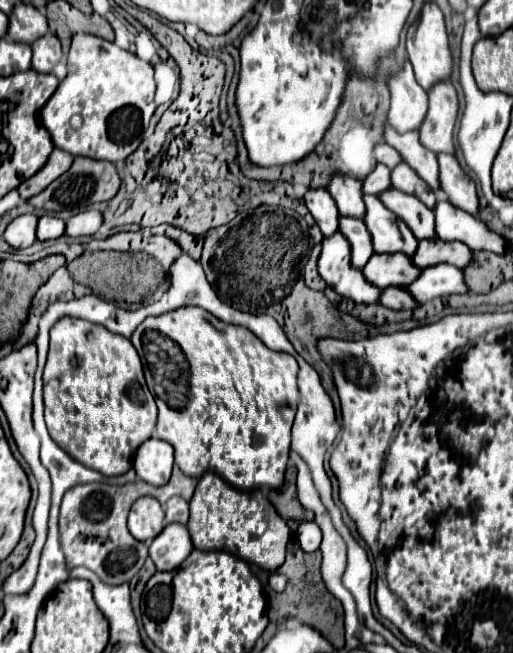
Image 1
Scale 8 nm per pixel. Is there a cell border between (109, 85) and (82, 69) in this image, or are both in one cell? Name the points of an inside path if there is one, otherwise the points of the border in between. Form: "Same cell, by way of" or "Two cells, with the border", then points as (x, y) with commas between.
Same cell, by way of (96, 76)

